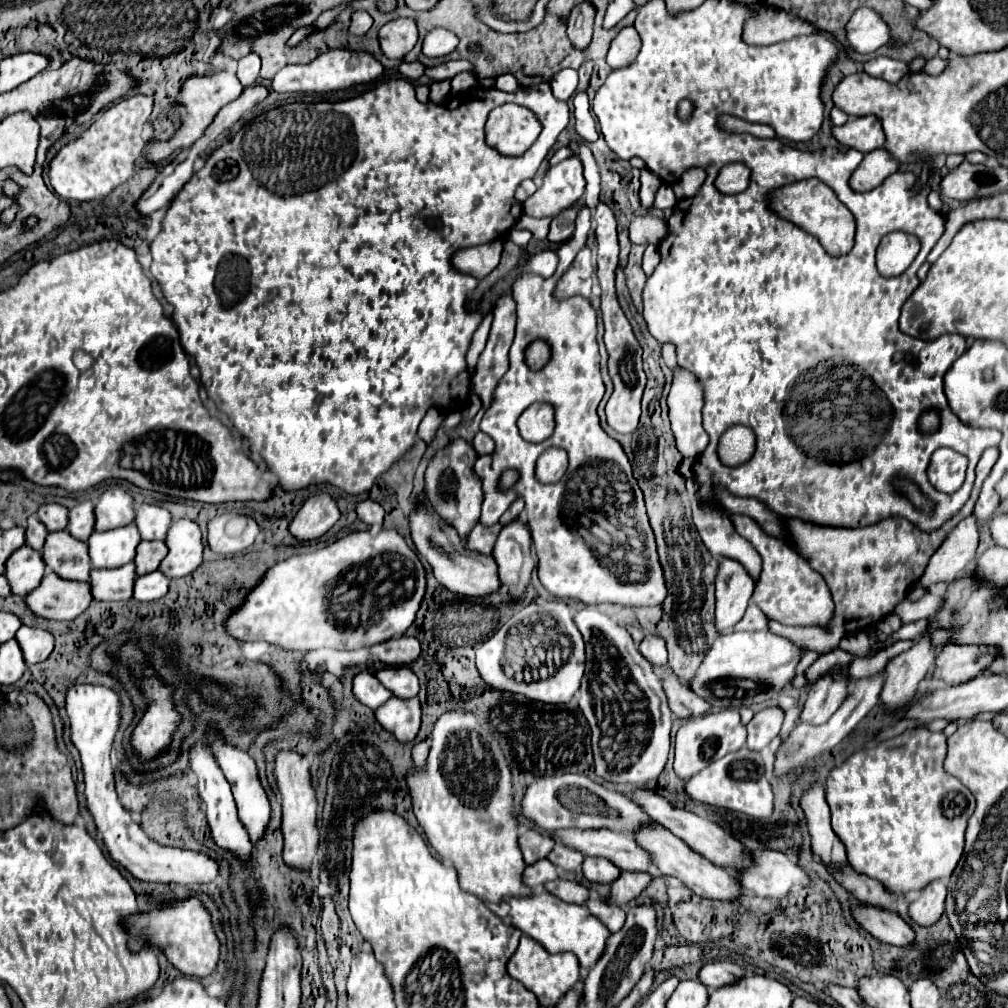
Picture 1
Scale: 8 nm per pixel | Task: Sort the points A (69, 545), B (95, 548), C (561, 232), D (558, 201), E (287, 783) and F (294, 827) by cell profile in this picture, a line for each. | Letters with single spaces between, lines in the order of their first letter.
A
B
C
D
E F

